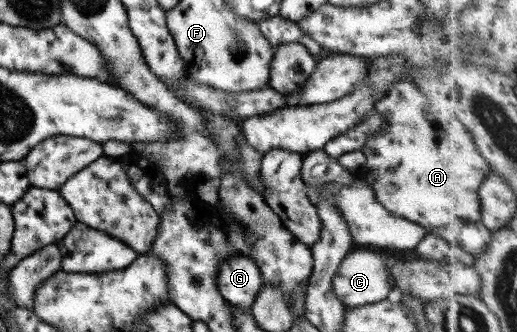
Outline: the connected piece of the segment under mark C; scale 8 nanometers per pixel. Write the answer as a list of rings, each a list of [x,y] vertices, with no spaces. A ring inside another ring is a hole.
[[[355,248],[345,255],[331,282],[337,299],[346,307],[360,307],[381,302],[388,298],[388,294],[393,289],[387,257],[375,252],[363,252],[363,250],[355,252]]]

